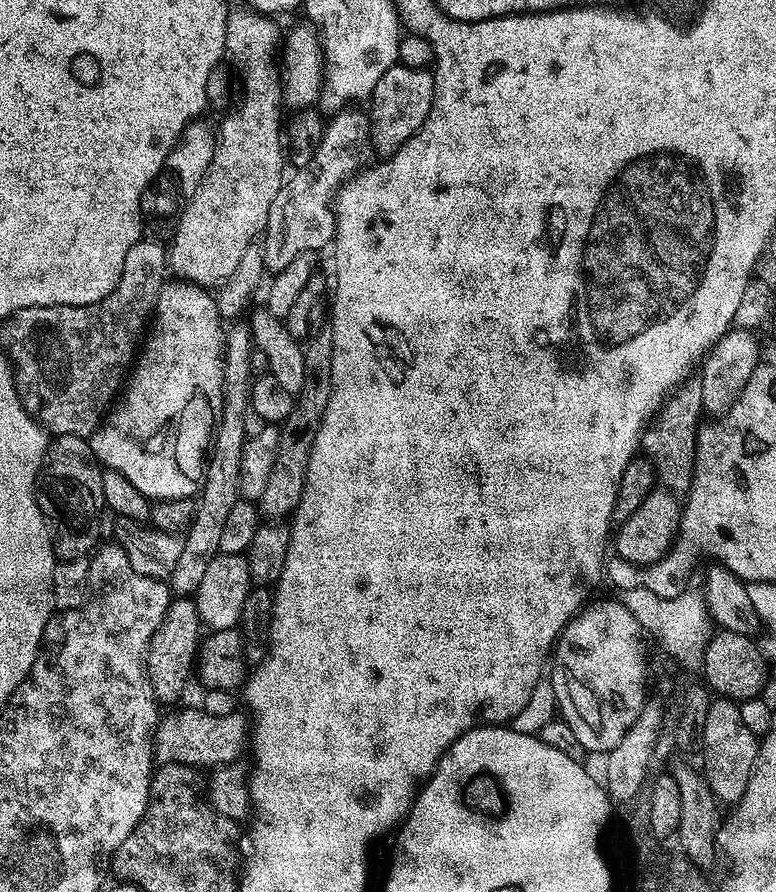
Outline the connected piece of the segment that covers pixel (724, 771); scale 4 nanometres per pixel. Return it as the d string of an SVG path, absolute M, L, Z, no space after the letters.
M723 698L713 699L710 714L706 714L703 751L708 751L708 761L702 767L704 781L710 786L712 795L721 805L734 806L746 794L750 774L756 765L756 755L760 753L758 738L742 722L739 707L733 701Z

